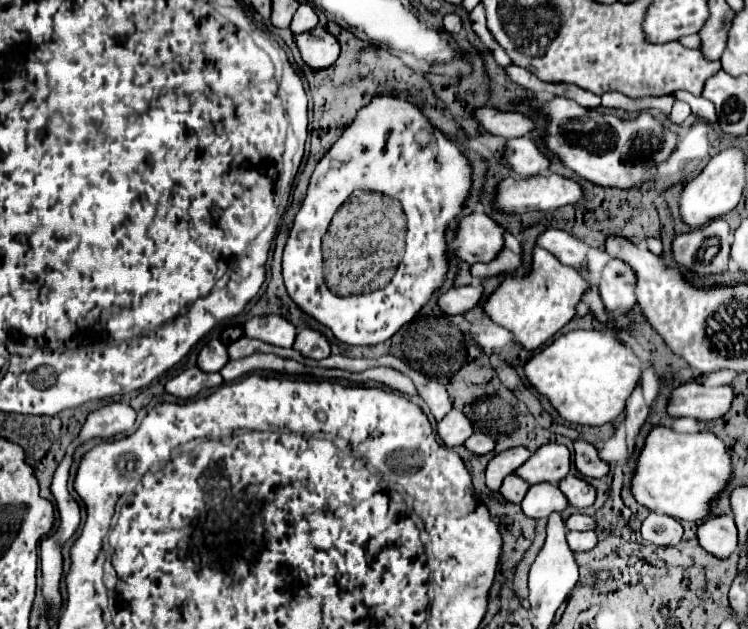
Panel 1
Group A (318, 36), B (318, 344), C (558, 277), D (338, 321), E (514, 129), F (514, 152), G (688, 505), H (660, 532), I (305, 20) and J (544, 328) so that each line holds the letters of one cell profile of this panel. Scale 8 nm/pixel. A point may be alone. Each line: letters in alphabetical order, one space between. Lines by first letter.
A
B
C J
D
E
F
G
H
I

